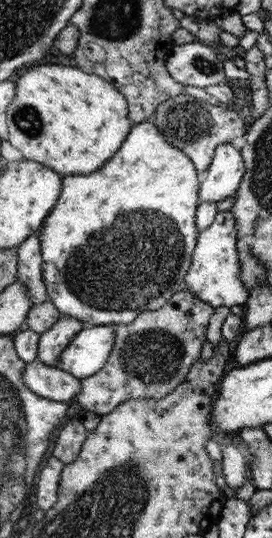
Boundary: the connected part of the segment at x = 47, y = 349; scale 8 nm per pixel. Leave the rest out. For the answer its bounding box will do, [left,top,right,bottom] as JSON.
[37,315,83,368]

